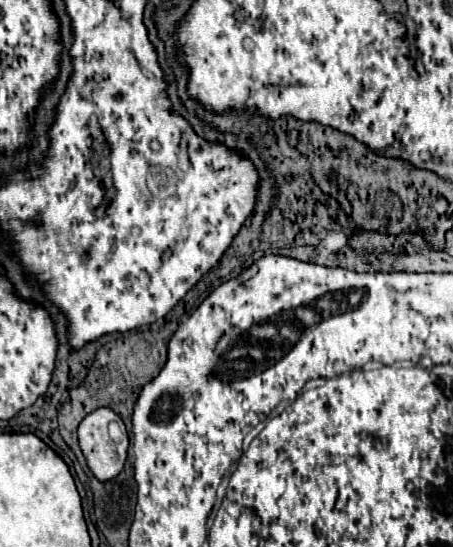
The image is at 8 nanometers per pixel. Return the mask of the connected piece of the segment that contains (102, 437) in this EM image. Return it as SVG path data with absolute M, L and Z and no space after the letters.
M99 407L91 411L87 417L83 417L83 421L77 427L81 451L87 459L89 469L99 481L109 481L115 475L119 475L127 459L127 435L121 441L113 441L107 433L109 421L121 423L117 413L113 413L107 407Z

